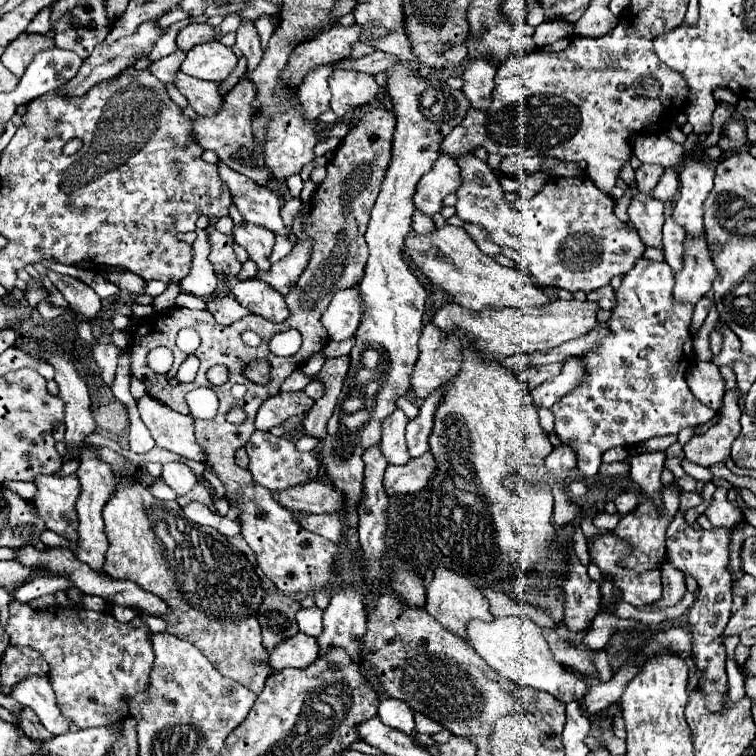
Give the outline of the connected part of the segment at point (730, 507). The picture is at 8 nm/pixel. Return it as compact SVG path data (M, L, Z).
M727 488L715 490L705 516L709 518L709 522L713 526L723 526L723 528L733 528L743 522L741 510L733 502L729 502L729 498L727 498Z

